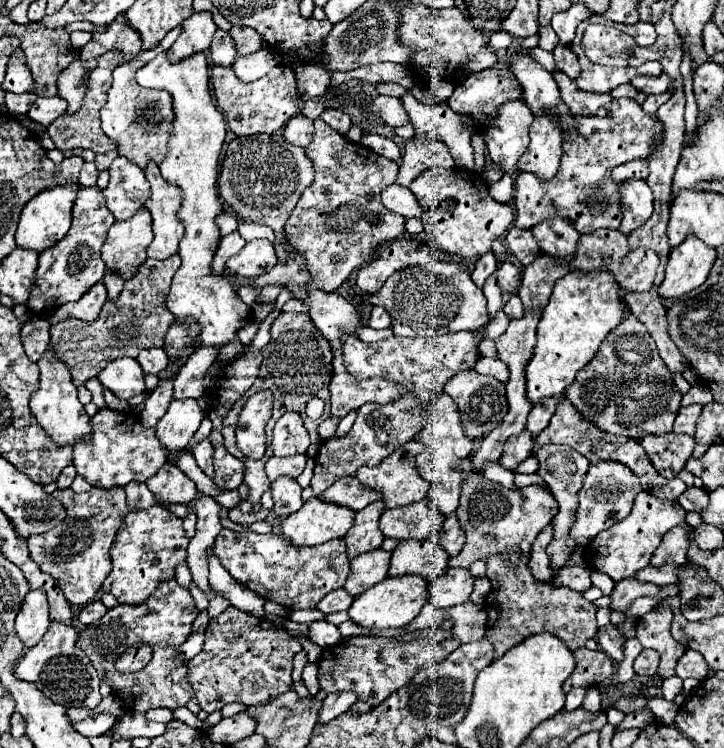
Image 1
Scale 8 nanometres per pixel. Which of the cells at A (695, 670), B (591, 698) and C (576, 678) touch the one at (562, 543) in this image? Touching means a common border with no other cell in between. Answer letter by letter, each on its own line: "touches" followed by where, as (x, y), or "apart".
A: apart
B: apart
C: apart

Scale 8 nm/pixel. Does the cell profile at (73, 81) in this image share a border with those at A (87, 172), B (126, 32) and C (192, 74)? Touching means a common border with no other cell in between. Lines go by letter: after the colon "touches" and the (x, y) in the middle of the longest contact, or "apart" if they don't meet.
A: apart
B: touches (88, 58)
C: apart

